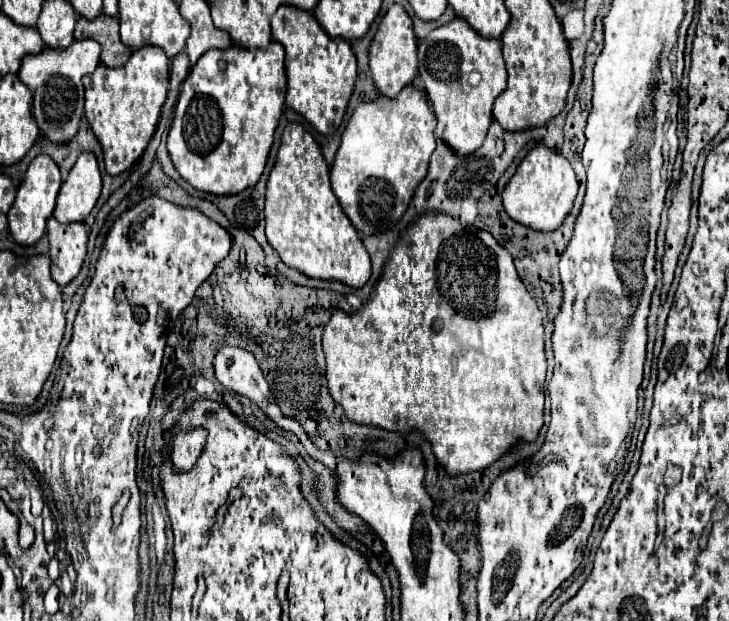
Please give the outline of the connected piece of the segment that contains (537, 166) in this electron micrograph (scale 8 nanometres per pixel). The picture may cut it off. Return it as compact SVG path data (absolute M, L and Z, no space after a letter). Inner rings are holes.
M538 144L522 160L516 174L508 182L502 198L504 210L514 222L538 232L554 232L562 226L564 218L570 214L576 194L578 180L570 162L560 152L548 150L548 146Z

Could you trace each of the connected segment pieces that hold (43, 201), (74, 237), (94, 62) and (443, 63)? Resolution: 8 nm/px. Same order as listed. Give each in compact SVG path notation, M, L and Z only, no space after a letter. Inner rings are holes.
M42 154L36 156L32 160L32 164L28 166L24 182L20 184L16 200L8 212L8 230L18 244L32 246L42 238L42 234L46 232L46 220L54 212L54 202L56 202L60 184L62 184L62 178L60 178L60 170L54 164L54 160L50 160L50 156L42 156Z
M56 218L48 220L52 278L66 286L74 280L86 258L88 232L84 224L62 224Z
M94 40L72 42L66 50L50 50L36 56L24 56L18 78L30 88L34 96L34 118L40 134L54 144L70 142L80 128L84 116L84 86L82 78L100 66L100 46Z
M454 18L452 22L432 30L418 44L418 68L420 68L420 78L424 80L424 86L426 86L428 100L436 112L436 120L438 120L436 136L440 140L444 140L452 148L452 152L456 152L456 156L466 156L466 154L474 152L476 148L480 148L484 138L486 138L488 126L492 122L494 100L506 90L506 80L508 80L508 72L506 72L504 58L500 52L500 42L490 40L490 38L482 38L464 20ZM472 70L478 70L482 74L482 80L478 86L468 84L468 74Z

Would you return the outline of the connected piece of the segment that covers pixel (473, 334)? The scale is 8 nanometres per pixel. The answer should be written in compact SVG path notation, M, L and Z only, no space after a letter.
M442 212L422 214L404 232L404 236L394 246L390 260L384 266L382 278L378 286L374 288L374 298L366 302L356 314L346 314L342 310L336 310L330 322L324 326L322 348L326 354L328 392L344 408L348 420L354 420L356 424L378 426L378 428L398 432L398 434L408 434L410 430L422 432L426 440L432 444L432 452L438 464L450 476L488 468L492 462L496 462L498 458L514 450L520 442L534 442L544 424L542 388L546 380L546 354L544 354L544 326L542 326L542 314L538 310L538 304L528 294L526 284L520 280L508 250L502 248L494 240L492 234L482 232L482 238L480 238L480 232L476 232L470 226L462 226L456 218L448 214L442 214Z

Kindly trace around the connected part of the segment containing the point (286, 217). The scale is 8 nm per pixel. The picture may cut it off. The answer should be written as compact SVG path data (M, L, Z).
M288 124L282 134L282 146L268 178L264 214L266 238L286 266L310 278L338 280L352 288L368 282L370 256L330 188L330 168L320 146L300 124Z

